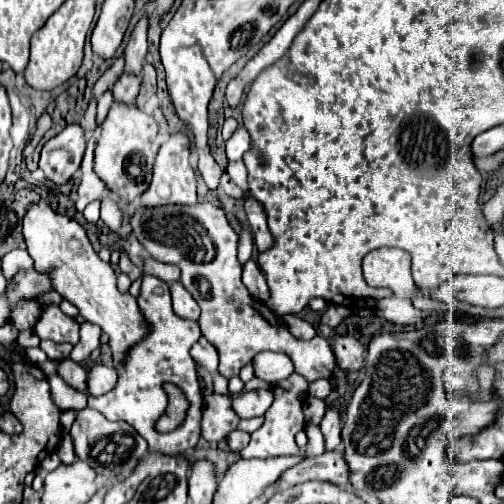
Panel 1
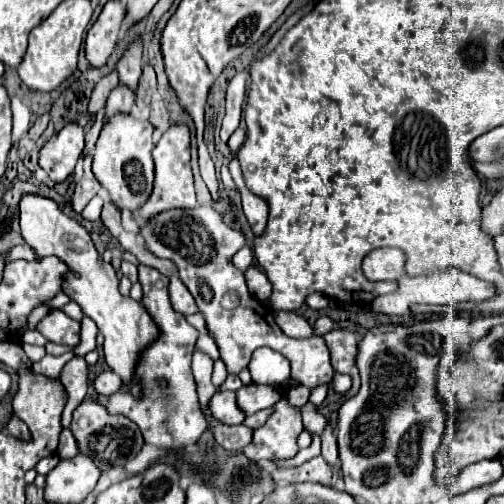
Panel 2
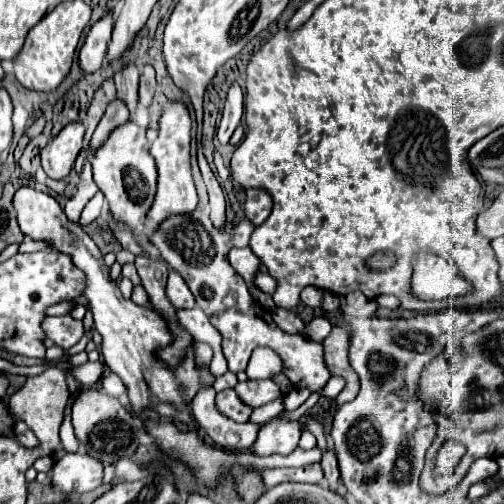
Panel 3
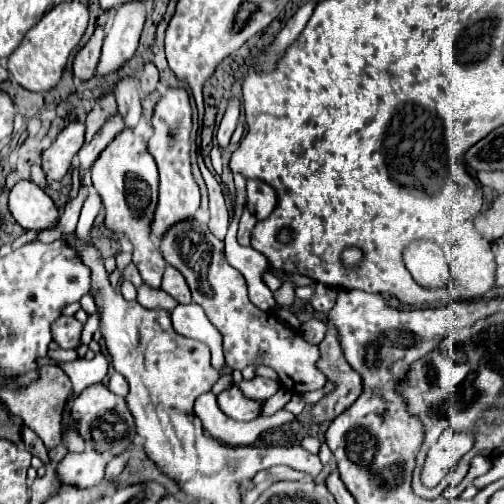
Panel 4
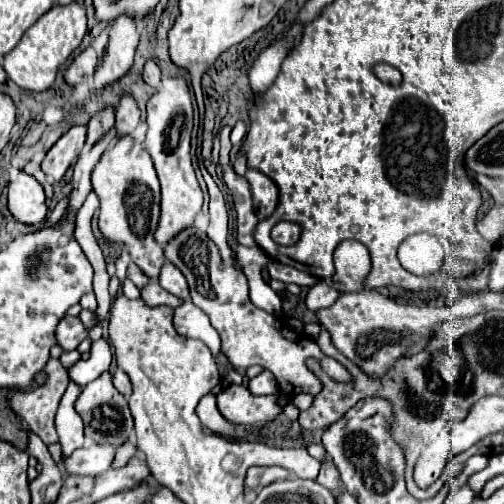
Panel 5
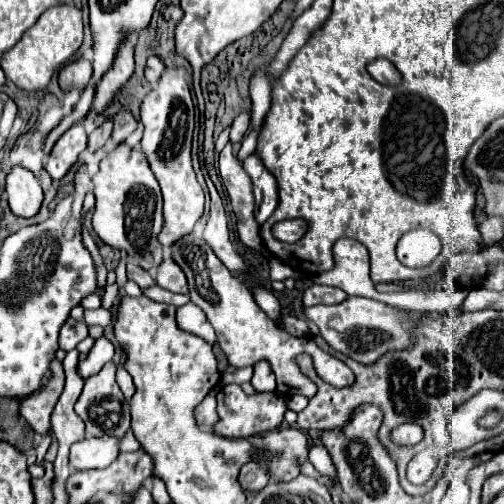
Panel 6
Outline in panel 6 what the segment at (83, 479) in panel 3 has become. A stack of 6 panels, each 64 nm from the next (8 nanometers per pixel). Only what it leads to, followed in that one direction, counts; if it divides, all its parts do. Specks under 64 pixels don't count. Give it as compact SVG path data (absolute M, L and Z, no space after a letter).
M86 438L70 448L70 464L74 470L106 468L118 456L116 438Z

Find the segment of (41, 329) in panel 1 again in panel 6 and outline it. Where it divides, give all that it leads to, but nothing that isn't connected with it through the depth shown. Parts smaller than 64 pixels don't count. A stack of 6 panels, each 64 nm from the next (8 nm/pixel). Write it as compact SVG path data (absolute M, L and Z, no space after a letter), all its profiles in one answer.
M68 318L64 326L60 328L60 348L64 352L74 350L78 342L82 342L88 336L88 326L84 322L78 322L74 318Z

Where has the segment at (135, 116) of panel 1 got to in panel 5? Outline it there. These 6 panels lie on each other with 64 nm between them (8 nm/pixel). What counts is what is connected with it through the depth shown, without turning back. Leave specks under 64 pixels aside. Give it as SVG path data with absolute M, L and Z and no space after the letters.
M130 136L118 138L116 144L102 154L94 172L92 188L100 198L98 226L110 242L128 244L132 262L148 276L158 278L164 260L162 246L154 240L154 230L160 218L160 184L156 168L152 168L152 158Z

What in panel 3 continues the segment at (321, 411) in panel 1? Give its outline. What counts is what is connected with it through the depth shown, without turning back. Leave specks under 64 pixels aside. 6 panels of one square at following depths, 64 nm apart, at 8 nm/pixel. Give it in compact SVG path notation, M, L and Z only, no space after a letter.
M311 418L305 423L305 428L314 434L317 440L317 446L324 452L327 448L327 440L323 424L315 418Z

